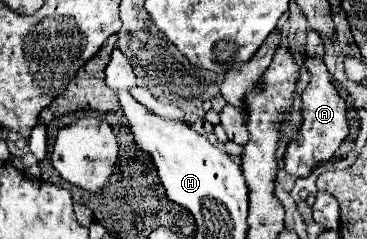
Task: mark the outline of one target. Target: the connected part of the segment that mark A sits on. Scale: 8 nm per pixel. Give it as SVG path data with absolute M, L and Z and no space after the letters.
M305 56L303 60L305 60L305 66L311 74L311 80L309 80L309 86L301 94L301 106L303 108L301 108L299 132L289 140L289 144L285 148L285 154L283 154L285 170L289 174L297 176L297 178L299 176L309 176L311 170L317 164L327 162L335 154L339 144L349 134L347 106L345 106L345 100L337 94L325 62L321 58L311 58L311 56Z

